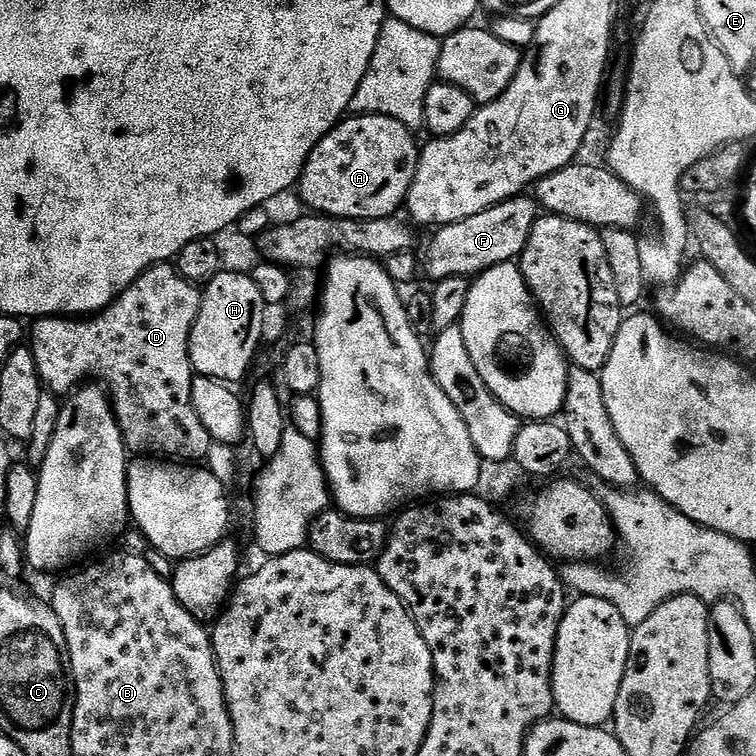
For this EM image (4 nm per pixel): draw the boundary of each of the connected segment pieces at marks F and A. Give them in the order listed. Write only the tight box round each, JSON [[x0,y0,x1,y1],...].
[[422,195,538,281],[298,115,420,220]]

